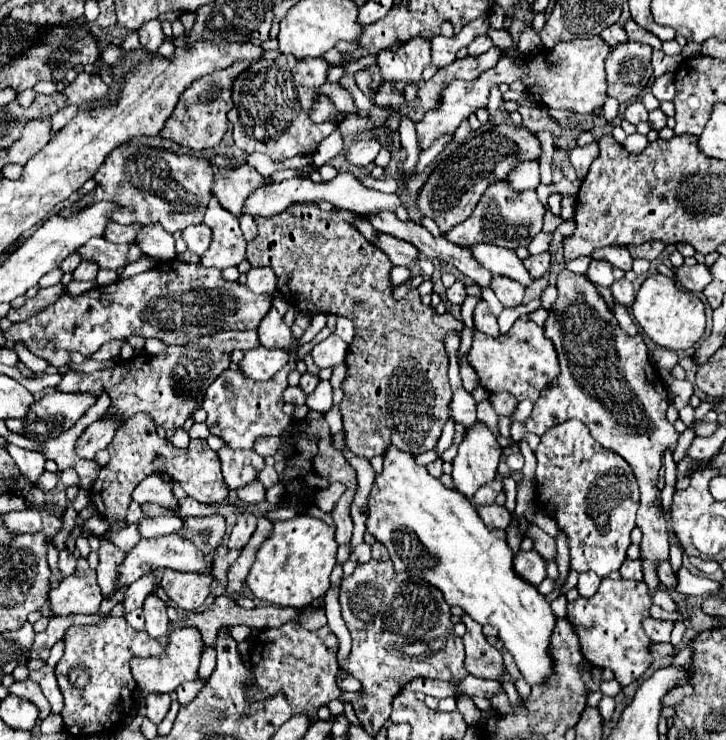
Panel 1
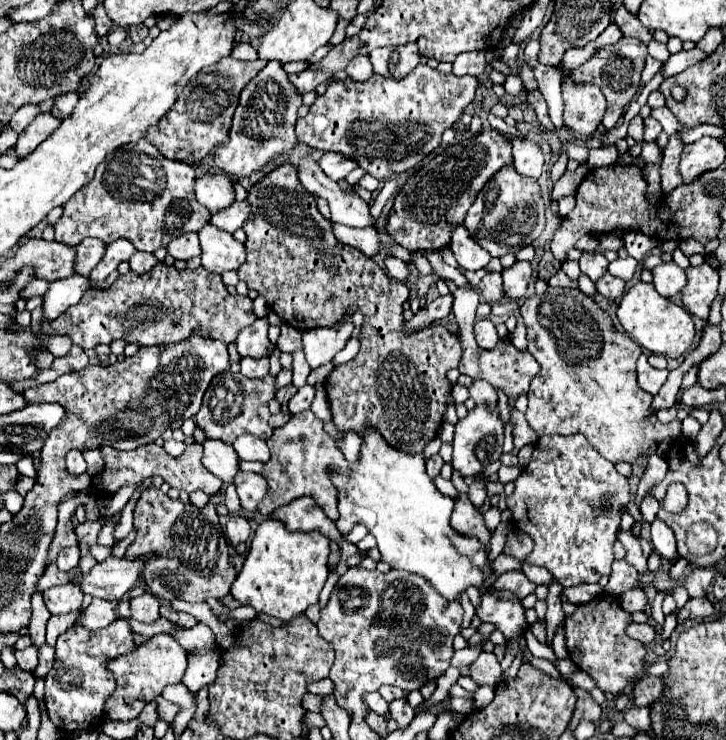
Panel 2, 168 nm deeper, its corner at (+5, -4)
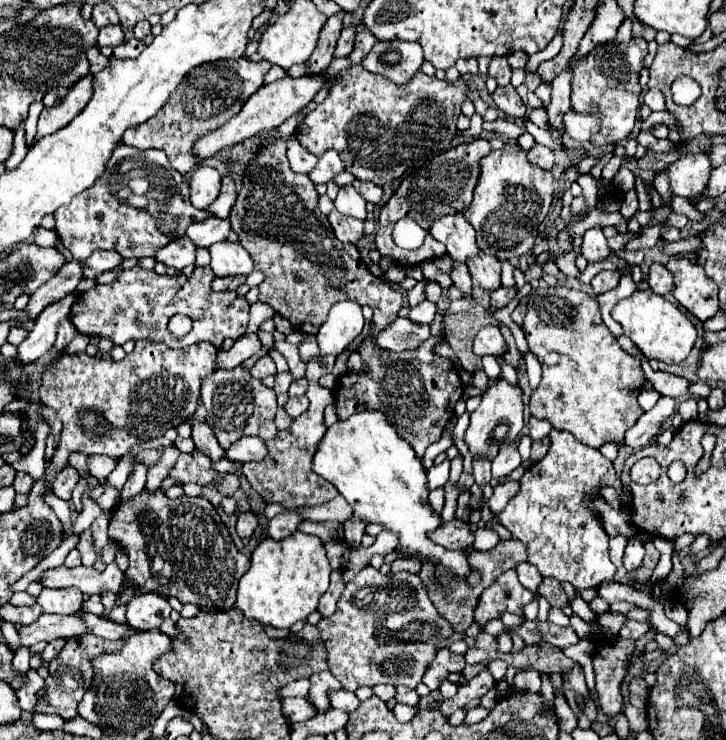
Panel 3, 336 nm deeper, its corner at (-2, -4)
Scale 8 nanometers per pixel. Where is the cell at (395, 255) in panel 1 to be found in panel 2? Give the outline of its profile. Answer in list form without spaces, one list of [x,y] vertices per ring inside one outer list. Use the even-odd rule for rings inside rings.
[[[333,225],[333,233],[337,235],[337,239],[345,245],[351,245],[359,251],[363,251],[369,257],[375,257],[381,251],[381,239],[377,229],[369,227],[369,229],[353,229],[347,225]]]

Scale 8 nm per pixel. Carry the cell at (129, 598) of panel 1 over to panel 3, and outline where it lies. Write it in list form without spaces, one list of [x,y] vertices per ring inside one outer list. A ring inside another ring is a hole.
[[[42,615],[34,623],[24,625],[18,635],[18,645],[8,645],[12,653],[16,653],[20,647],[32,647],[38,641],[52,641],[58,637],[80,637],[86,633],[86,625],[80,617],[74,615]]]

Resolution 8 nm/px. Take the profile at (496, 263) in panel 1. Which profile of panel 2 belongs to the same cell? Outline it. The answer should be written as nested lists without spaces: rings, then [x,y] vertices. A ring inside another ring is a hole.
[[[457,225],[457,227],[453,229],[453,237],[451,237],[449,247],[451,247],[451,251],[455,253],[457,263],[459,263],[461,267],[465,267],[467,271],[483,269],[483,267],[487,267],[489,261],[491,261],[491,255],[489,255],[485,249],[481,249],[481,245],[477,245],[477,243],[469,237],[469,233],[467,233],[467,229],[465,229],[463,225]]]

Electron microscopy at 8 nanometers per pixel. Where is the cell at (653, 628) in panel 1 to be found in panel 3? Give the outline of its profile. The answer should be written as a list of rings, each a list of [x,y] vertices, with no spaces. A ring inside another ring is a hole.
[[[626,621],[620,631],[618,631],[618,637],[624,637],[624,639],[640,639],[648,633],[648,623],[640,623],[640,621]]]

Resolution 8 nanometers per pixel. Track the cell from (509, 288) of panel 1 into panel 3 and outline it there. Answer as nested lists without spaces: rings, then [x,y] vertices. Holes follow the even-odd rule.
[[[480,253],[480,257],[470,257],[466,265],[472,281],[480,283],[486,291],[494,291],[500,287],[500,261],[496,257]]]

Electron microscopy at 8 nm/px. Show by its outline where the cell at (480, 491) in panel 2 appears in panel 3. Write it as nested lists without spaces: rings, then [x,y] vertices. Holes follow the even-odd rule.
[[[476,459],[474,461],[474,471],[472,471],[472,475],[474,475],[474,479],[476,479],[476,483],[482,487],[482,485],[486,485],[490,479],[492,479],[492,475],[490,475],[490,461],[488,459]]]

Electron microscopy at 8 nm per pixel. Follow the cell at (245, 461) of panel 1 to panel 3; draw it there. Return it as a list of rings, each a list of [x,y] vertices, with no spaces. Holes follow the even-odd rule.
[[[192,421],[192,439],[196,443],[196,449],[208,455],[212,461],[220,461],[224,457],[224,449],[218,445],[212,429],[206,423]]]

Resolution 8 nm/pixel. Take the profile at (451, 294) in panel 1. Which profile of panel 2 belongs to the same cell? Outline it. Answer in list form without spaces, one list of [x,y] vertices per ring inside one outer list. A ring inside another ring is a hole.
[[[451,293],[433,299],[433,301],[431,301],[427,307],[423,307],[411,321],[405,323],[405,331],[411,333],[411,331],[417,331],[417,329],[421,329],[421,327],[431,325],[433,321],[445,319],[445,317],[451,313],[451,307],[453,307],[453,295],[451,295]]]

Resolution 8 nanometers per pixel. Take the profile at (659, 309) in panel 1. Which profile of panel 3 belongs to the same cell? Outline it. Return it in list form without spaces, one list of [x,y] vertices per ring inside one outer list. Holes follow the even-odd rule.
[[[652,289],[634,291],[628,299],[622,299],[612,309],[612,319],[622,325],[624,335],[644,353],[646,359],[658,359],[668,365],[684,361],[696,341],[696,327],[692,321],[662,295],[656,295]]]

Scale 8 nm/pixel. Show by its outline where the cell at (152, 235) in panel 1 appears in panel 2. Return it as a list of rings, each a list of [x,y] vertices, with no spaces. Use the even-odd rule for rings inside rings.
[[[125,239],[113,241],[111,245],[107,245],[107,251],[105,251],[103,259],[97,263],[97,267],[91,271],[89,277],[93,281],[105,281],[119,267],[119,263],[121,261],[129,261],[135,251],[137,249],[133,249],[131,241],[125,241]]]

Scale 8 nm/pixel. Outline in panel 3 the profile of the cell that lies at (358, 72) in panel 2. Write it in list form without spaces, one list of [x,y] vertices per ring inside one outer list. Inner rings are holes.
[[[358,23],[356,25],[356,43],[354,43],[354,51],[350,53],[350,61],[362,63],[362,59],[366,57],[366,53],[372,49],[374,43],[376,43],[376,37],[372,37],[372,33],[368,33],[368,29],[364,29],[364,23]]]

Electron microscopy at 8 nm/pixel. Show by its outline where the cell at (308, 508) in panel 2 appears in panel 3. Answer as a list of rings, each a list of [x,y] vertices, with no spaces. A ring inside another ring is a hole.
[[[294,511],[280,513],[280,515],[276,515],[274,519],[270,519],[266,535],[268,535],[268,537],[272,537],[274,541],[280,541],[280,539],[284,539],[284,537],[292,535],[292,533],[298,529],[298,525],[300,525],[300,523],[302,523],[302,519],[300,519]]]

